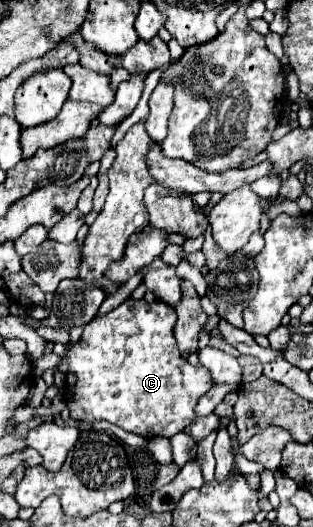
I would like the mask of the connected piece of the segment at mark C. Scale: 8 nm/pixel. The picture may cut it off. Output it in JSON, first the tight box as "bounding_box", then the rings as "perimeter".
{"bounding_box":[66,298,214,438],"perimeter":[[[128,298],[118,308],[104,316],[94,318],[94,322],[84,326],[82,338],[68,350],[68,374],[66,374],[66,404],[70,408],[70,418],[92,422],[108,420],[128,432],[140,434],[144,438],[154,436],[174,436],[196,420],[194,406],[198,400],[214,386],[208,370],[186,366],[174,338],[176,312],[164,302],[148,304],[144,298]]]}

